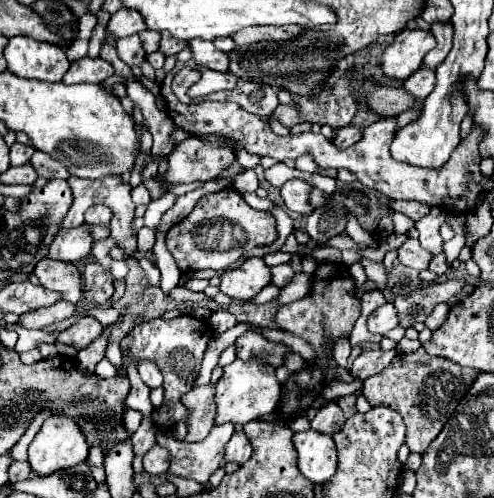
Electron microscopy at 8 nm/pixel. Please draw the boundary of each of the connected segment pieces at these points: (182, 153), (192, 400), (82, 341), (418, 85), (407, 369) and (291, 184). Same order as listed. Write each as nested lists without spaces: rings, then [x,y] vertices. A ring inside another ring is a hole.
[[[189,137],[173,147],[171,155],[167,155],[167,171],[157,175],[155,181],[165,191],[177,183],[211,181],[233,161],[235,155],[231,145],[213,145],[203,143],[197,137]]]
[[[205,385],[205,387],[195,387],[181,397],[181,403],[189,409],[185,441],[203,441],[209,435],[215,415],[213,391],[215,389]]]
[[[81,317],[69,329],[61,331],[57,335],[57,339],[61,343],[73,345],[77,349],[83,349],[87,343],[91,343],[93,339],[97,339],[101,335],[101,329],[103,329],[103,325],[95,317]]]
[[[421,67],[417,69],[413,75],[409,75],[403,83],[405,91],[413,97],[413,111],[421,111],[421,105],[423,105],[423,99],[433,91],[435,87],[435,71],[433,69],[427,69],[427,67]]]
[[[419,347],[415,353],[399,353],[395,359],[377,375],[363,381],[363,395],[371,405],[383,405],[397,411],[407,427],[405,445],[411,453],[423,453],[429,443],[439,435],[441,427],[455,411],[471,387],[477,371],[471,367],[457,367],[457,363],[441,357],[433,357]]]
[[[291,179],[291,181],[287,181],[281,187],[281,197],[283,197],[285,205],[291,211],[303,215],[303,213],[311,213],[313,211],[311,205],[309,205],[309,199],[307,199],[309,197],[309,191],[311,191],[311,185],[309,183],[305,183],[301,179]]]

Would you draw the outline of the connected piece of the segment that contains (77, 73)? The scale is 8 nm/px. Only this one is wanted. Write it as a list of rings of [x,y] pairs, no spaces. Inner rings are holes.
[[[83,57],[79,61],[73,61],[67,75],[63,77],[63,83],[101,83],[107,77],[113,75],[113,65],[103,59],[91,59]]]

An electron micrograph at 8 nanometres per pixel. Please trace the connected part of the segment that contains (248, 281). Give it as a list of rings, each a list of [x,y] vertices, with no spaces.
[[[249,257],[243,261],[241,267],[225,271],[221,275],[219,289],[221,293],[237,301],[249,301],[259,293],[259,289],[269,285],[269,281],[271,281],[271,273],[265,261],[261,257]]]

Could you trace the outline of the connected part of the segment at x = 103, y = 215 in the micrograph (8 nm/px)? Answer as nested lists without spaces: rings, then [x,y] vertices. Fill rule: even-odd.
[[[101,205],[89,207],[89,211],[85,213],[85,223],[89,223],[89,225],[103,225],[103,227],[109,229],[111,211],[107,207],[101,207]]]

